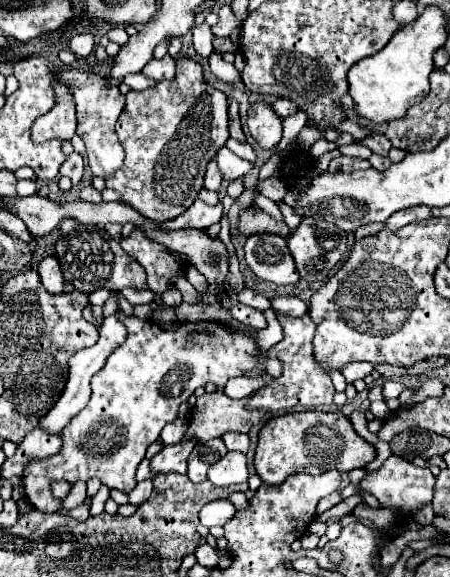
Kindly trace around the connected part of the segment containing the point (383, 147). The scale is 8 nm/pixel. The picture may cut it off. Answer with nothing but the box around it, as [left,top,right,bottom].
[359,135,391,155]

